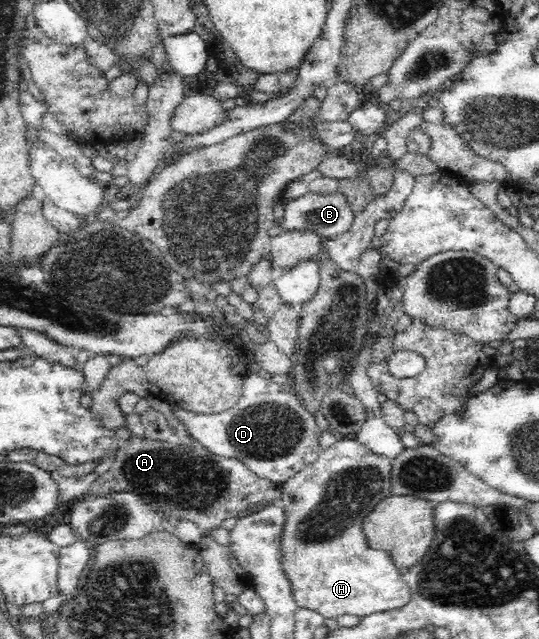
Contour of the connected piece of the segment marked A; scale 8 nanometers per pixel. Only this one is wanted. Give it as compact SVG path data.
M131 436L118 448L115 460L107 472L95 476L86 496L104 495L108 492L133 491L143 495L147 503L153 504L163 517L175 516L177 520L191 521L199 526L200 530L212 530L221 527L229 517L243 516L247 509L254 511L257 506L279 500L282 484L257 476L242 460L235 457L226 457L209 451L201 443L191 446L181 445L179 442L162 441L151 437Z

